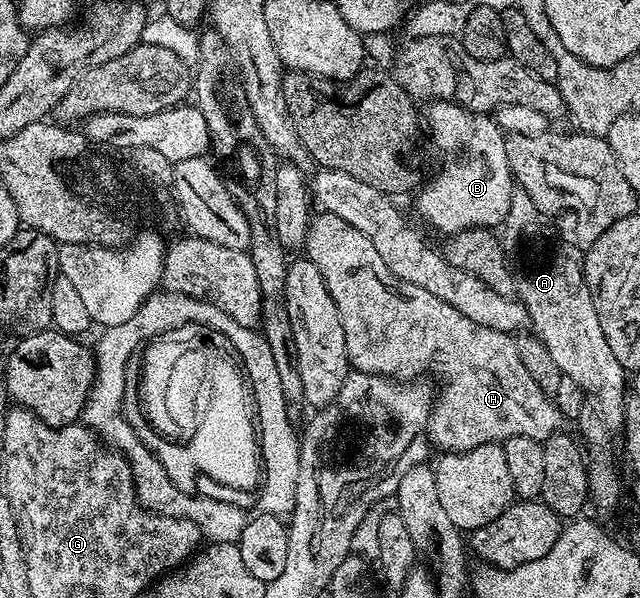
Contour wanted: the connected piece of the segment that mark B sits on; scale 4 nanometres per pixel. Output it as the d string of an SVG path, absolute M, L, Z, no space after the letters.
M440 100L430 101L428 106L429 111L426 114L424 111L423 118L429 121L429 134L437 149L437 175L416 191L418 216L427 225L434 226L441 236L457 234L461 230L500 227L507 216L507 208L511 208L511 196L515 189L513 167L509 165L505 151L506 135L489 114L476 114L466 106Z

